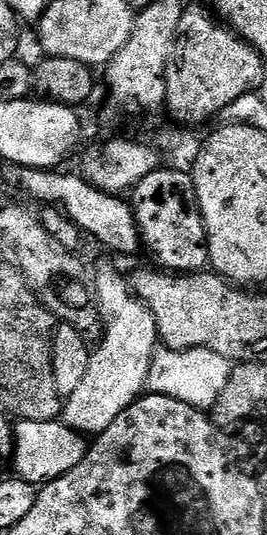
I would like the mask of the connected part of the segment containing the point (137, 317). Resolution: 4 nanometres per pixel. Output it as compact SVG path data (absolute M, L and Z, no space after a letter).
M102 266L98 270L96 306L106 321L106 335L90 356L87 374L69 397L65 399L60 415L72 430L83 436L97 436L120 416L147 389L150 362L159 345L158 325L146 303L134 293L132 282L118 270Z

